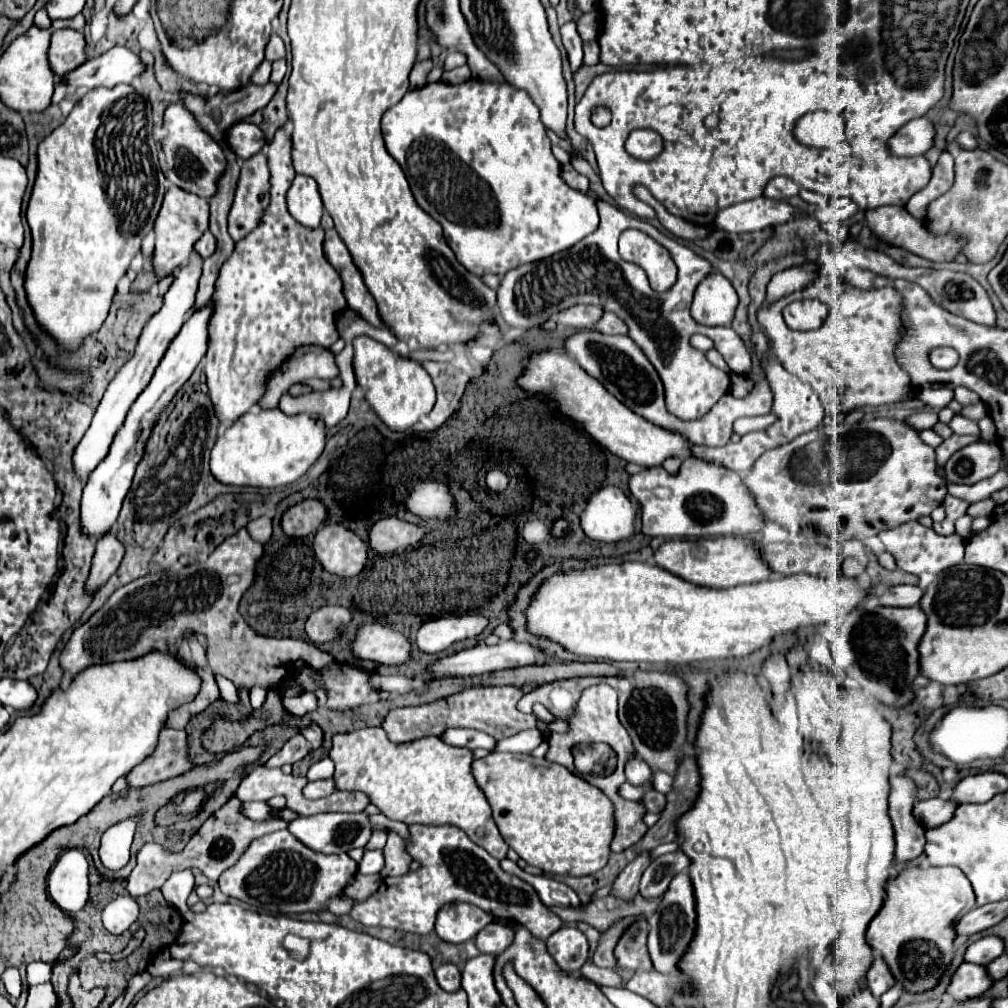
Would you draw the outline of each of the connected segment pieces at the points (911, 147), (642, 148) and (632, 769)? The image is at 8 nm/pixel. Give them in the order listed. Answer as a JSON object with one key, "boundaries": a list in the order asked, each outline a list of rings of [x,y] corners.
{"boundaries":[[[[926,117],[906,123],[896,135],[888,141],[888,151],[896,157],[924,155],[934,141],[934,127]]],[[[636,129],[626,141],[626,151],[638,159],[652,159],[662,151],[662,139],[658,135],[656,141],[656,133],[650,129]]],[[[632,759],[628,761],[628,767],[626,767],[626,781],[630,785],[636,785],[636,787],[642,787],[642,785],[648,785],[652,781],[652,769],[648,767],[646,761],[642,759]]]]}

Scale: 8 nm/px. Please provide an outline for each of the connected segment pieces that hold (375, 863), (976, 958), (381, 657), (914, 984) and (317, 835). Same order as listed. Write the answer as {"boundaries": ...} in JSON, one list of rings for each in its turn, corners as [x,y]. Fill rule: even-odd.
{"boundaries":[[[[366,851],[360,865],[360,873],[364,875],[378,875],[384,861],[382,861],[382,851]]],[[[982,937],[982,939],[968,945],[968,949],[964,953],[964,961],[966,963],[976,963],[976,965],[988,965],[992,959],[996,959],[1002,953],[1004,953],[1002,939]]],[[[364,623],[352,643],[354,655],[360,659],[372,659],[382,665],[400,665],[410,655],[410,641],[380,623]]],[[[906,867],[886,883],[884,905],[870,921],[866,939],[880,951],[894,979],[912,993],[932,989],[954,955],[954,923],[974,909],[974,891],[956,867]]],[[[364,811],[362,813],[320,813],[320,815],[310,815],[310,817],[300,817],[290,821],[288,831],[312,851],[332,855],[332,853],[346,853],[354,847],[364,847],[372,835],[372,823],[368,821],[368,815]]]]}

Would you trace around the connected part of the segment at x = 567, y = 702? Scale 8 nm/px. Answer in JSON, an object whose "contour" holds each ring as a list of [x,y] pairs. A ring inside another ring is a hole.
{"contour":[[[574,677],[574,679],[554,681],[552,685],[544,685],[544,687],[540,685],[540,687],[532,689],[530,693],[526,693],[524,699],[520,699],[518,707],[520,707],[520,711],[532,713],[534,705],[542,703],[556,719],[568,721],[576,711],[580,693],[588,687],[588,679],[592,679],[592,683],[594,683],[594,677],[586,677],[582,681],[580,681],[580,677]],[[552,689],[558,693],[550,695]]]}

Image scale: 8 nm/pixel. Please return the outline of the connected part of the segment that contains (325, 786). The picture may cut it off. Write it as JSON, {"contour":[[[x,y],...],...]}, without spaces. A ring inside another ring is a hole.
{"contour":[[[328,779],[328,781],[312,781],[304,787],[304,797],[306,799],[320,799],[320,797],[326,797],[330,795],[332,791],[336,791],[336,785],[334,785],[334,779]]]}

